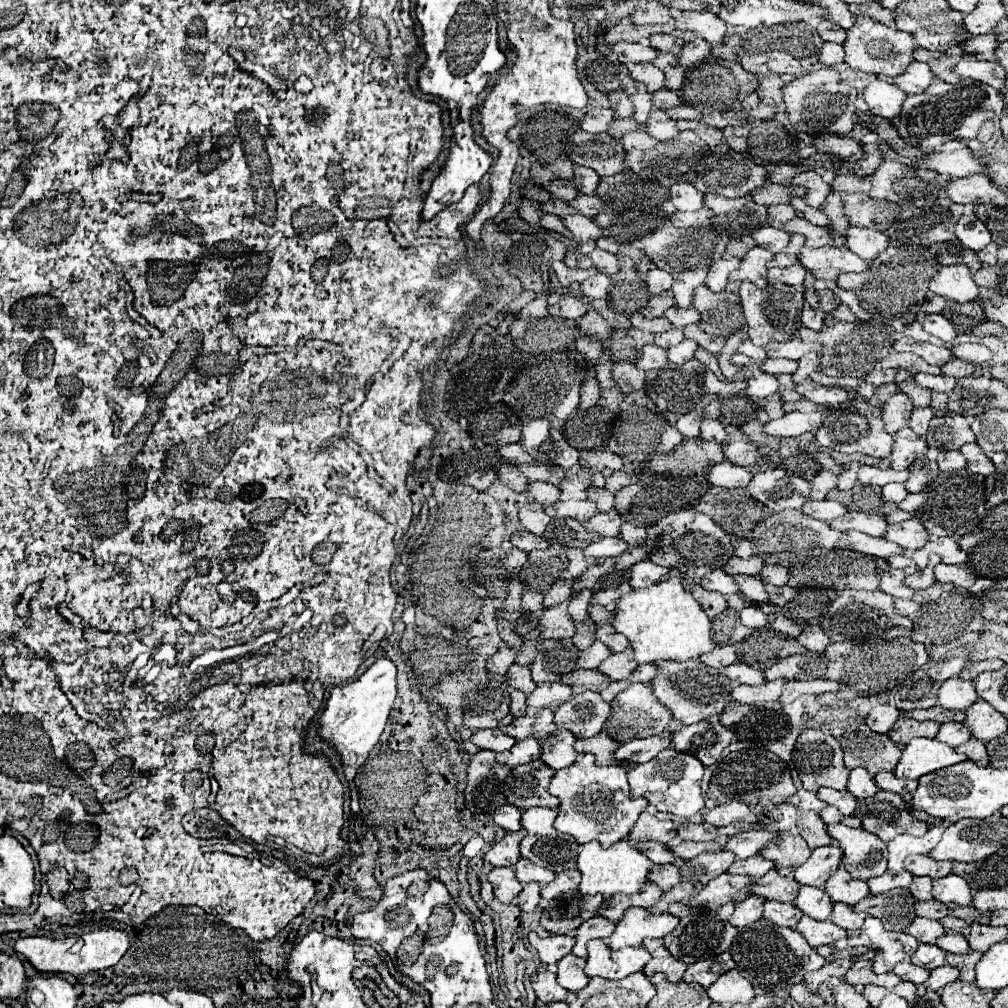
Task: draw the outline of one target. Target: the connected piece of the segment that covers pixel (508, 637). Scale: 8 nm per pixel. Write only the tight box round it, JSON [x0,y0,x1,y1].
[498,620,522,650]

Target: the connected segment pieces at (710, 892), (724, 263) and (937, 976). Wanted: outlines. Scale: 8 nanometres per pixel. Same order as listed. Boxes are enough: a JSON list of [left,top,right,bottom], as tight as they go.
[[690,872,752,910],[706,258,742,292],[926,966,960,992]]

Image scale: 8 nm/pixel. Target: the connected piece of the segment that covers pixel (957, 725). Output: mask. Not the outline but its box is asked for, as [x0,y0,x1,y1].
[936,722,972,748]

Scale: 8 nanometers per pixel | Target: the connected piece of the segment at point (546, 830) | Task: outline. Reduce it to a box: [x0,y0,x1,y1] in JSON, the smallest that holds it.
[520,808,580,872]

